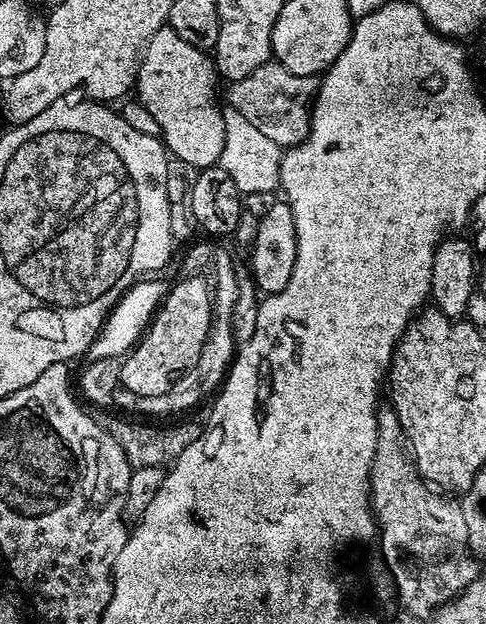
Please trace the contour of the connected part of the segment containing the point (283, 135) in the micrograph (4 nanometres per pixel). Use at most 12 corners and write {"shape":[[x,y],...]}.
{"shape":[[270,61],[228,84],[242,124],[275,145],[309,135],[318,76]]}

